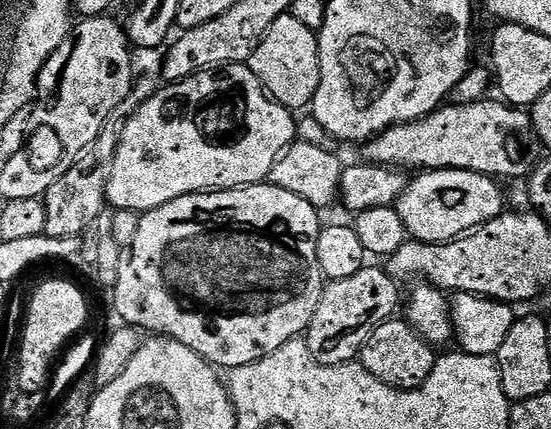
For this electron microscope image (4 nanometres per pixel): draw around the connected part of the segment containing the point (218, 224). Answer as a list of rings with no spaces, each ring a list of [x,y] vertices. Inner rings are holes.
[[[263,182],[261,184],[247,184],[244,188],[228,188],[225,190],[211,190],[209,192],[195,192],[193,196],[181,196],[172,202],[168,202],[164,206],[156,206],[150,212],[141,213],[138,229],[136,230],[136,238],[130,243],[128,251],[125,253],[123,260],[120,262],[120,274],[116,278],[116,282],[112,286],[114,292],[114,308],[118,311],[118,316],[123,325],[139,330],[145,330],[147,333],[157,334],[159,336],[169,336],[170,339],[180,342],[184,346],[188,346],[196,354],[200,354],[210,364],[217,366],[222,370],[231,368],[239,368],[240,366],[248,366],[252,362],[256,362],[260,358],[264,358],[268,354],[272,354],[276,350],[280,350],[280,346],[284,346],[284,342],[289,340],[297,340],[305,333],[307,326],[312,322],[312,314],[316,314],[316,306],[320,302],[320,294],[324,287],[324,277],[320,270],[320,262],[316,258],[316,242],[318,241],[318,233],[320,231],[320,223],[318,224],[319,209],[314,208],[308,202],[304,202],[304,198],[296,198],[296,194],[288,194],[288,190],[280,190],[275,184]]]

